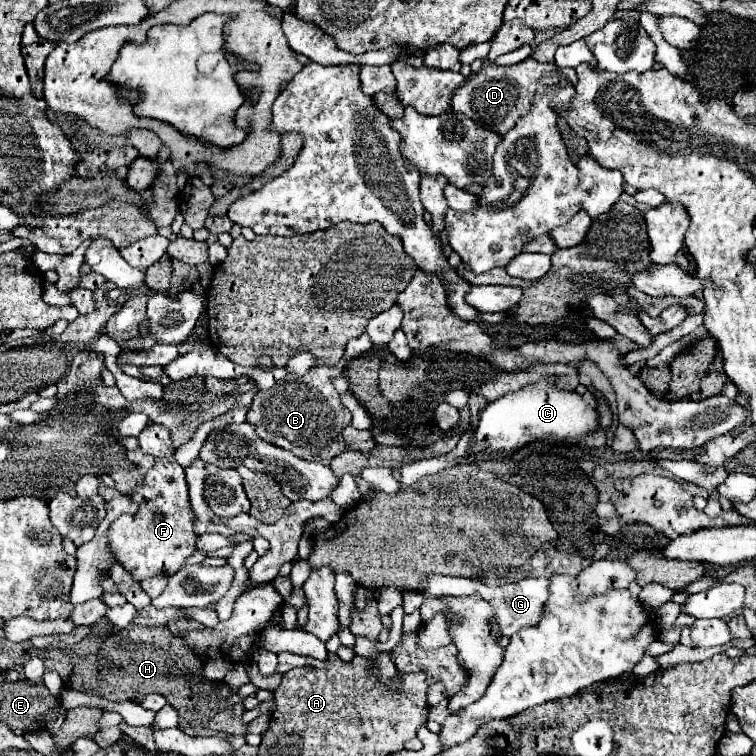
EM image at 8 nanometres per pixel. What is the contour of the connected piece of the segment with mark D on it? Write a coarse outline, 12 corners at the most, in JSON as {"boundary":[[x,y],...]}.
{"boundary":[[525,58],[485,64],[455,90],[455,112],[507,134],[525,116],[543,74]]}

